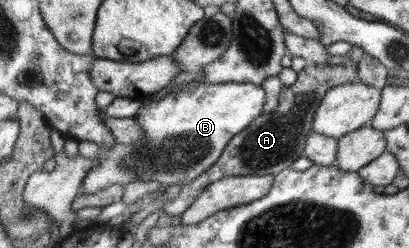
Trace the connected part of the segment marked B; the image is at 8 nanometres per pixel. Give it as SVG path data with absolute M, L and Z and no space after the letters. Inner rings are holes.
M196 82L188 90L168 94L159 102L141 107L135 120L145 132L142 141L132 145L117 142L112 149L89 141L79 142L79 154L95 162L83 181L80 195L95 194L116 184L125 187L132 180L160 183L162 189L184 186L209 171L230 141L260 118L266 104L267 89L262 85Z

